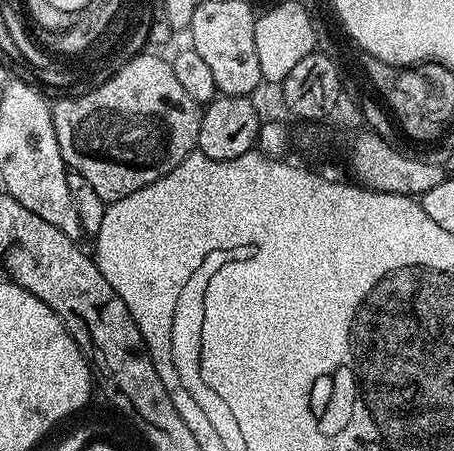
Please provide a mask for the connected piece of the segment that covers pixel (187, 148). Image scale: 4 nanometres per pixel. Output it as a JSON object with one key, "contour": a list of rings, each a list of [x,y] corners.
{"contour":[[[158,53],[146,54],[135,55],[114,75],[90,91],[71,94],[71,99],[55,98],[50,109],[52,125],[56,129],[56,145],[60,145],[60,157],[67,168],[80,173],[80,177],[84,177],[84,181],[88,181],[88,185],[92,185],[92,189],[96,189],[108,205],[172,173],[184,157],[195,154],[198,146],[202,120],[199,103],[192,101],[192,97],[188,97],[187,91],[181,87],[169,58],[161,59]]]}

